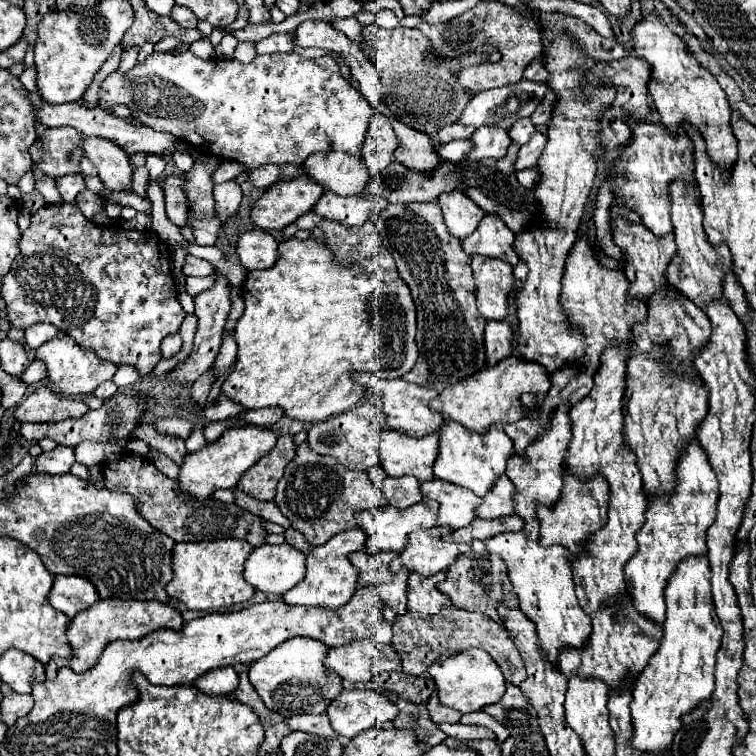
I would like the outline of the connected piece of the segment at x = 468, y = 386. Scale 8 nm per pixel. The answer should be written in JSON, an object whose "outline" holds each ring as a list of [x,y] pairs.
{"outline":[[[510,355],[510,357],[504,357],[502,361],[498,361],[494,367],[486,365],[484,369],[476,371],[474,375],[470,375],[462,381],[456,381],[454,385],[448,385],[434,399],[434,409],[446,419],[454,419],[472,431],[484,433],[492,425],[514,423],[524,417],[526,409],[522,409],[522,405],[518,401],[522,391],[536,393],[542,401],[544,395],[548,393],[548,389],[550,389],[550,377],[544,367],[540,367],[538,363],[526,361],[522,357]]]}

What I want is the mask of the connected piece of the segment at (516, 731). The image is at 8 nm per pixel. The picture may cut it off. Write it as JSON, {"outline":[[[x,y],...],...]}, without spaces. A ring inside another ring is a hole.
{"outline":[[[510,683],[506,685],[504,697],[498,703],[484,707],[484,711],[490,713],[496,721],[500,721],[510,731],[510,735],[528,735],[540,729],[536,711],[522,697],[520,689]]]}

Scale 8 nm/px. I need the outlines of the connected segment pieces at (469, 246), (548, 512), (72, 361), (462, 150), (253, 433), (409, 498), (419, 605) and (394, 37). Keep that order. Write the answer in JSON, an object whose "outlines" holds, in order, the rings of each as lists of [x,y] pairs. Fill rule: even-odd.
{"outlines":[[[[486,215],[484,221],[480,221],[480,229],[462,241],[464,251],[472,255],[484,255],[484,257],[496,257],[504,259],[510,265],[518,263],[516,253],[512,251],[514,233],[500,221],[496,215]]],[[[564,471],[564,489],[562,497],[556,507],[542,507],[538,509],[540,519],[540,541],[542,545],[566,545],[572,553],[570,559],[576,557],[586,537],[590,537],[600,525],[606,521],[606,503],[608,503],[608,483],[604,477],[592,477],[588,481],[576,481],[568,471]]],[[[60,333],[56,341],[44,343],[40,349],[36,349],[36,359],[42,361],[48,369],[48,379],[58,387],[60,393],[64,395],[88,395],[92,393],[98,385],[104,381],[110,381],[118,369],[116,363],[100,359],[92,349],[84,349],[72,341],[72,337]]],[[[460,139],[460,141],[450,141],[446,145],[438,145],[436,153],[444,159],[444,161],[452,161],[458,163],[460,159],[464,159],[464,155],[472,149],[472,143],[468,139]]],[[[256,425],[230,427],[222,433],[220,441],[208,443],[204,449],[190,453],[184,459],[184,463],[180,467],[178,487],[182,493],[188,493],[198,499],[210,497],[216,489],[234,489],[238,485],[240,477],[274,449],[276,441],[278,441],[278,435],[268,427],[256,427]]],[[[400,477],[400,479],[384,479],[382,493],[386,495],[388,503],[398,509],[406,509],[422,499],[420,483],[414,477]]],[[[444,571],[436,573],[434,577],[420,577],[418,573],[412,573],[408,579],[408,611],[440,613],[442,607],[450,605],[450,599],[436,589],[444,579]]],[[[376,25],[364,27],[364,39],[370,43],[376,53],[380,55],[380,61],[376,63],[382,73],[382,83],[386,85],[388,95],[388,107],[414,129],[420,129],[422,133],[434,135],[448,123],[456,123],[460,113],[464,111],[464,105],[470,101],[470,95],[462,89],[456,89],[456,81],[452,73],[456,69],[464,69],[470,65],[480,65],[486,57],[498,57],[498,51],[492,47],[480,47],[478,51],[460,57],[456,61],[444,61],[436,59],[434,63],[424,57],[424,51],[428,49],[426,37],[418,29],[382,29]]]]}

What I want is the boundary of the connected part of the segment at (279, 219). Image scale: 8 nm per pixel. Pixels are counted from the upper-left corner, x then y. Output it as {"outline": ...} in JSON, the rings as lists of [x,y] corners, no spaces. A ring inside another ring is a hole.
{"outline":[[[310,177],[280,181],[268,187],[266,193],[254,203],[250,219],[264,231],[280,231],[308,213],[322,193],[324,187]]]}

